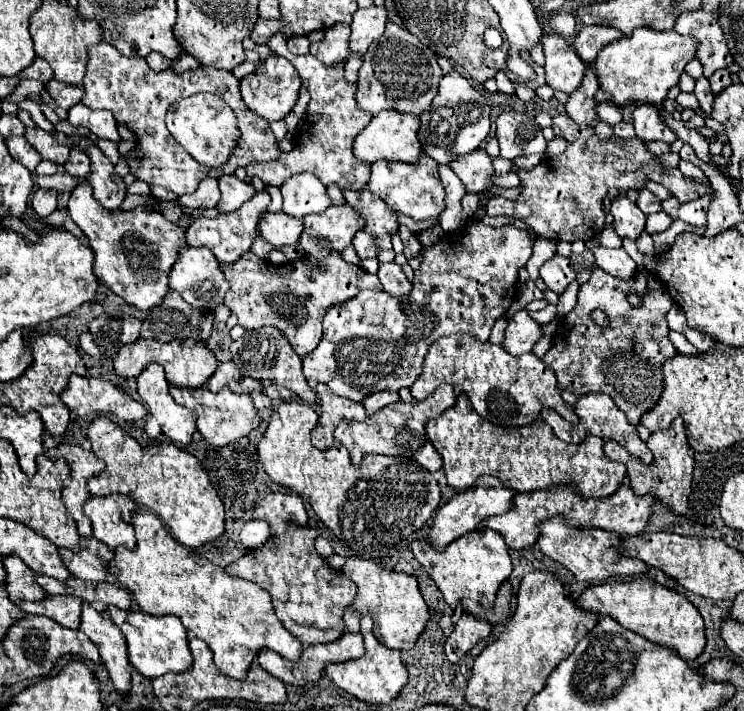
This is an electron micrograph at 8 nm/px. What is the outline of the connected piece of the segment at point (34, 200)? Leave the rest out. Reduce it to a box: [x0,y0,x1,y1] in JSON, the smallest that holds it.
[31,189,57,219]

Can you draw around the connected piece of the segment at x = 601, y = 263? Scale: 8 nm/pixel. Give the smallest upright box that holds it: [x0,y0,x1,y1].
[593,247,637,281]

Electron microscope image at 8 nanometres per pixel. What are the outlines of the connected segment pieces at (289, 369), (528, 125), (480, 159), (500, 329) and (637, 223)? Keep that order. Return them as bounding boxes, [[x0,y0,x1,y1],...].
[[229,327,315,403],[497,111,547,159],[451,149,495,193],[489,317,507,345],[611,195,645,241]]

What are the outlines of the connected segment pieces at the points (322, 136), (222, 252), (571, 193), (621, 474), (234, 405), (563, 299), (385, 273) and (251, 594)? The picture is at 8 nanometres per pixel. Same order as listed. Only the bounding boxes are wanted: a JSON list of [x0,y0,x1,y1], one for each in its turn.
[[247,51,371,189],[187,189,271,263],[487,115,711,241],[427,393,627,499],[169,385,261,447],[557,279,581,319],[377,263,413,297],[109,511,301,679]]

